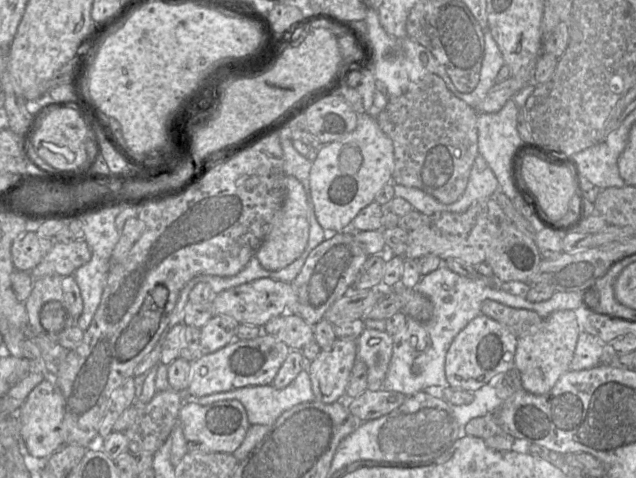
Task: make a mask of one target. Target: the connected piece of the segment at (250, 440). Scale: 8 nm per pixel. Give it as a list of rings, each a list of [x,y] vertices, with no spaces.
[[[302,370],[298,376],[285,388],[277,389],[273,385],[256,385],[246,386],[243,388],[234,389],[226,392],[218,392],[206,396],[189,397],[189,402],[199,405],[209,405],[218,401],[238,400],[244,406],[250,427],[241,445],[232,453],[238,460],[243,460],[247,454],[255,447],[255,445],[266,435],[269,427],[276,419],[285,411],[295,405],[304,402],[312,402],[315,400],[315,395],[312,391],[310,375],[307,371]]]

